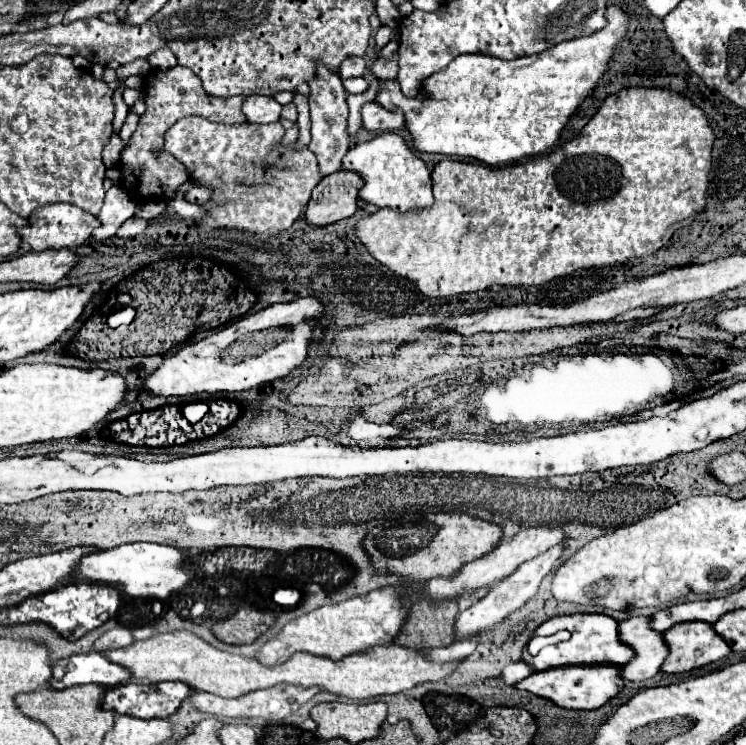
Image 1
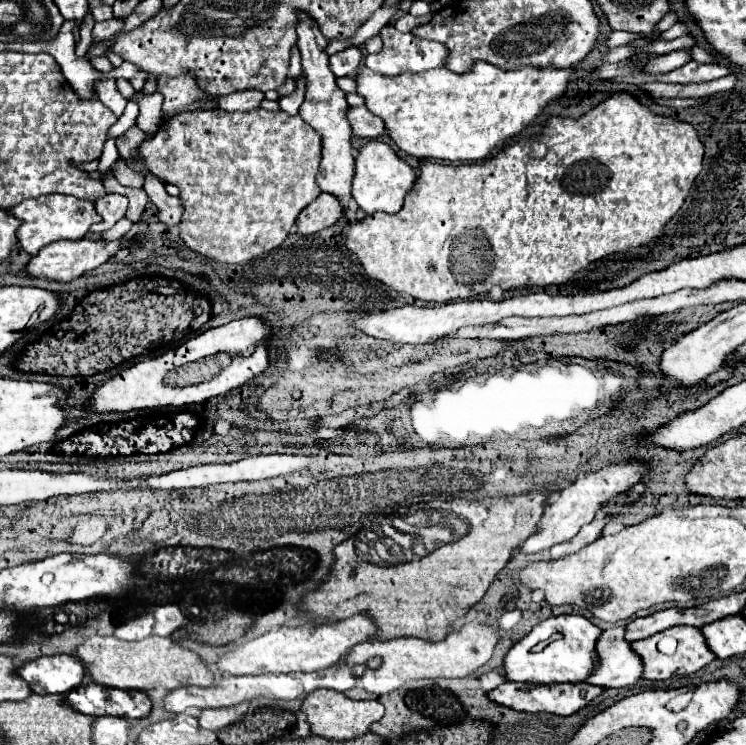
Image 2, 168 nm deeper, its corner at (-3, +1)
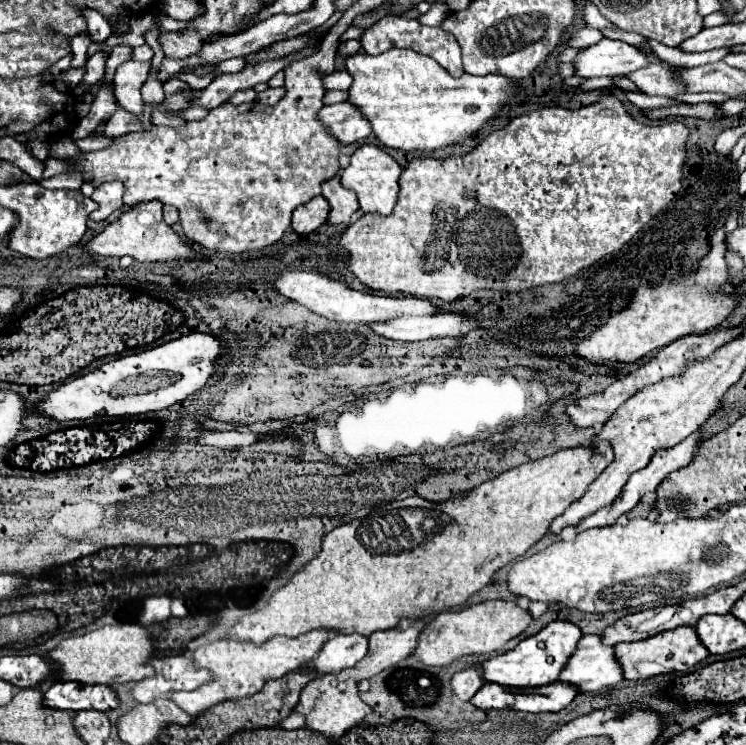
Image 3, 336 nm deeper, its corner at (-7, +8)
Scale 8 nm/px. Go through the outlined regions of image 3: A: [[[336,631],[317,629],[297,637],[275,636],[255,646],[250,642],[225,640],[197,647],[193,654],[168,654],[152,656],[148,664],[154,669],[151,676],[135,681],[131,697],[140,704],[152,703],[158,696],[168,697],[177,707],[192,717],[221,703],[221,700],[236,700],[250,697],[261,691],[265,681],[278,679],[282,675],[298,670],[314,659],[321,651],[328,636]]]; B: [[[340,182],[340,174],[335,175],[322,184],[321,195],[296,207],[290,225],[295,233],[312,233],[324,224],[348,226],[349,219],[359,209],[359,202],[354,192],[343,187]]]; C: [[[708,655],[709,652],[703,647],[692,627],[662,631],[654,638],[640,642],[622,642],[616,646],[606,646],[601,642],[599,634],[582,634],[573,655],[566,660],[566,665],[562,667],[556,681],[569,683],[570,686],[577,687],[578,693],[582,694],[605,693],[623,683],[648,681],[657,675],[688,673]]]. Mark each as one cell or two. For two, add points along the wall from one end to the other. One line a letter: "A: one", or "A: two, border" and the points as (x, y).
A: two, border (189, 656), (195, 668), (209, 672), (209, 678), (191, 690), (172, 690), (168, 696)
B: two, border (321, 194), (328, 203), (329, 208), (326, 223)
C: two, border (614, 646), (613, 657), (620, 668), (621, 676), (625, 682)

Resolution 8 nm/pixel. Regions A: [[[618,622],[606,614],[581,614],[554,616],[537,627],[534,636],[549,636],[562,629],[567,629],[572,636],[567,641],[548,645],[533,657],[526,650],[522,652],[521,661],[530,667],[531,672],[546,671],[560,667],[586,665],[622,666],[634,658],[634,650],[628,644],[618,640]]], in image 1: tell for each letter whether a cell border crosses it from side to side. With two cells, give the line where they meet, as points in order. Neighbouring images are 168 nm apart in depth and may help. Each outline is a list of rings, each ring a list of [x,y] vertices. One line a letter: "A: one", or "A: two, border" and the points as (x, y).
A: one

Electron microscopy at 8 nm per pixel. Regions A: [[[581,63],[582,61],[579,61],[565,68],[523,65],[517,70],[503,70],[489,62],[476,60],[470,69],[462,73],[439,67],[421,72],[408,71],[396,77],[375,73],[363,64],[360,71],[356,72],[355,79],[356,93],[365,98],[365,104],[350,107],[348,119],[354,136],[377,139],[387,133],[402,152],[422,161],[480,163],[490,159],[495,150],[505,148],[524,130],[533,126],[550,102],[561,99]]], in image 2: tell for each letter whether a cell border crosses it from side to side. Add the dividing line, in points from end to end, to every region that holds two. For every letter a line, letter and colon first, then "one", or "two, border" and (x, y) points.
A: two, border (364, 104), (382, 120), (387, 132)

